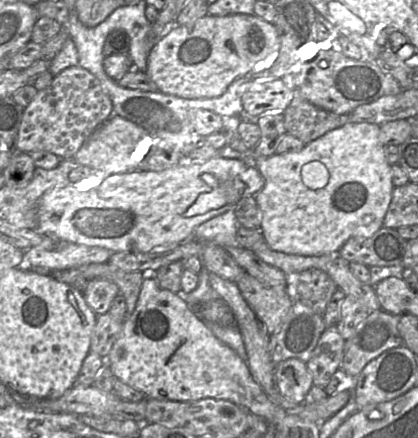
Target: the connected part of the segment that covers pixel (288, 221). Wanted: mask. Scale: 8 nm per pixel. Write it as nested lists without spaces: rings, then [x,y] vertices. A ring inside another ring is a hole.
[[[363,117],[350,118],[349,121],[305,144],[301,150],[254,158],[252,150],[246,147],[237,132],[227,134],[227,145],[246,156],[245,162],[254,166],[261,176],[262,187],[252,196],[261,212],[260,231],[272,250],[301,256],[338,253],[348,239],[368,238],[383,226],[393,186],[381,142],[376,136],[376,121]],[[312,160],[322,162],[328,170],[329,179],[322,188],[308,188],[301,180],[301,166]]]

